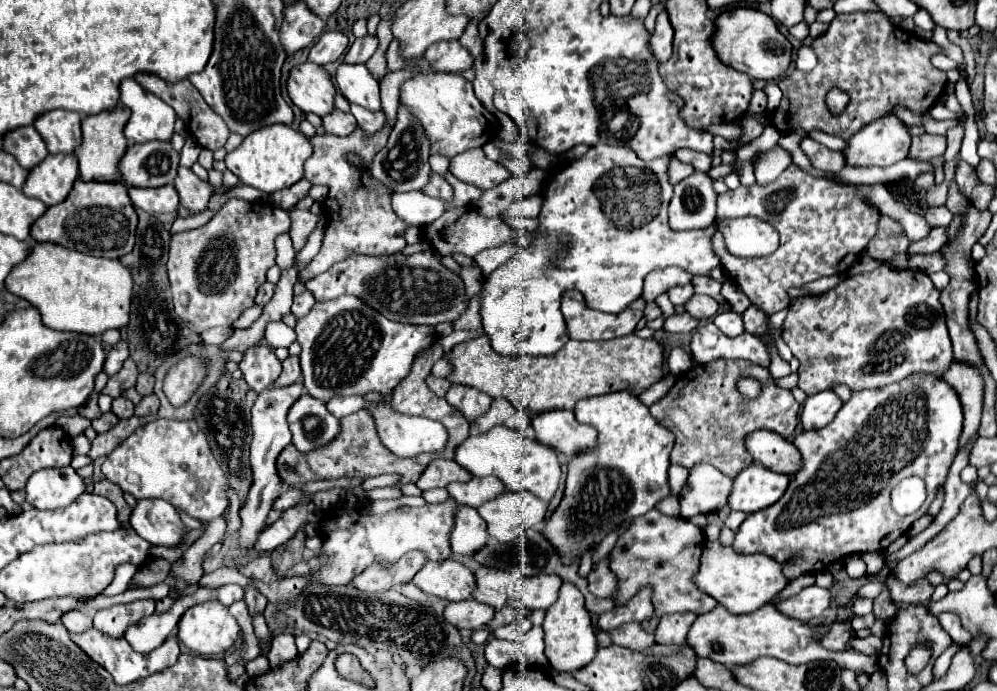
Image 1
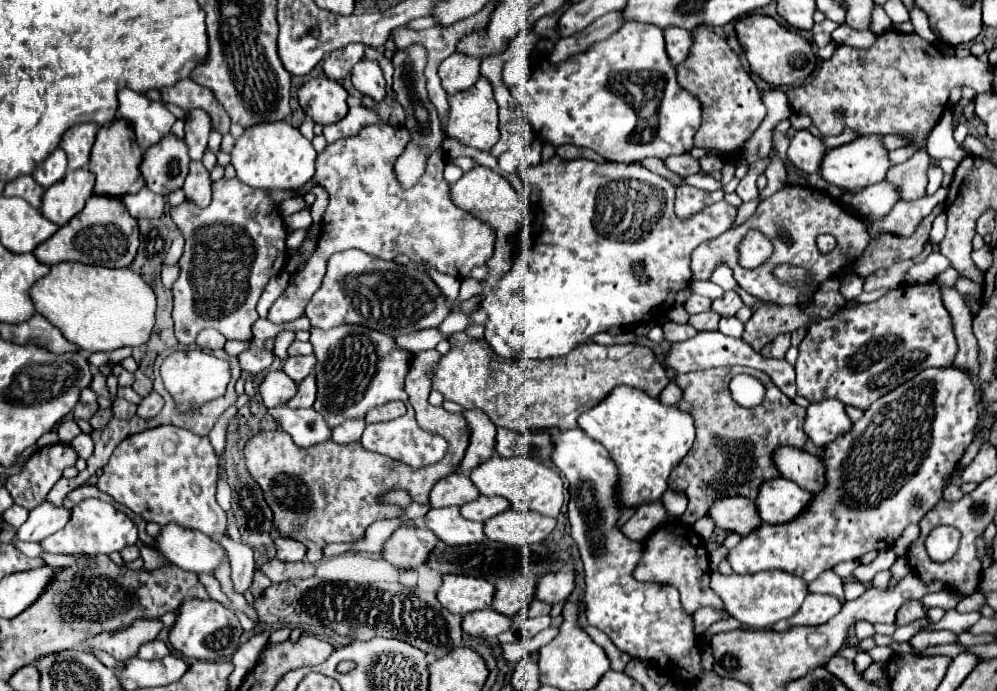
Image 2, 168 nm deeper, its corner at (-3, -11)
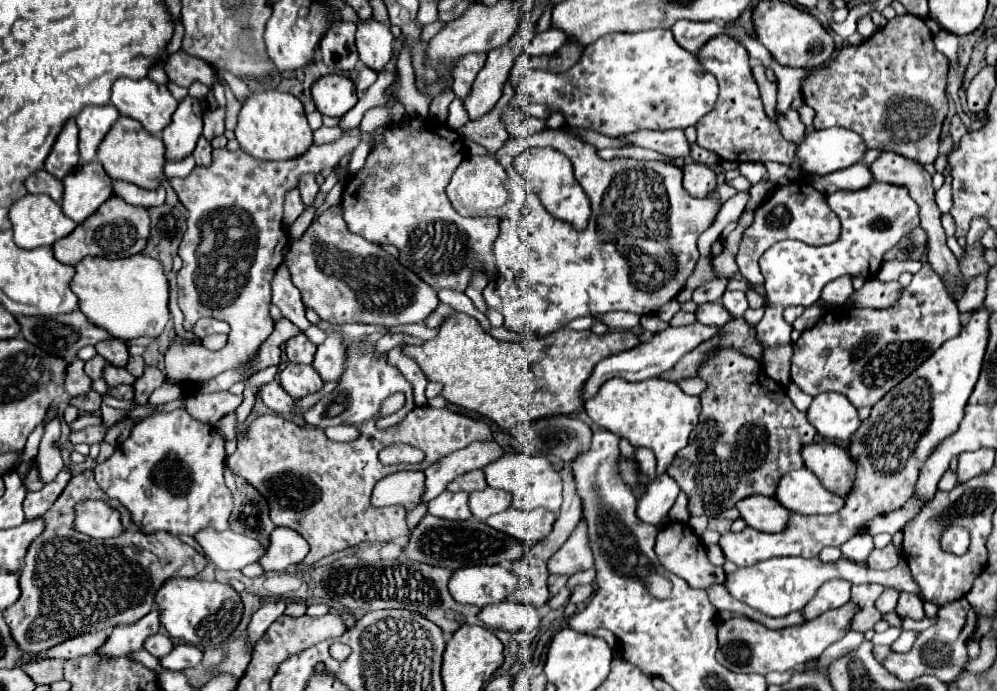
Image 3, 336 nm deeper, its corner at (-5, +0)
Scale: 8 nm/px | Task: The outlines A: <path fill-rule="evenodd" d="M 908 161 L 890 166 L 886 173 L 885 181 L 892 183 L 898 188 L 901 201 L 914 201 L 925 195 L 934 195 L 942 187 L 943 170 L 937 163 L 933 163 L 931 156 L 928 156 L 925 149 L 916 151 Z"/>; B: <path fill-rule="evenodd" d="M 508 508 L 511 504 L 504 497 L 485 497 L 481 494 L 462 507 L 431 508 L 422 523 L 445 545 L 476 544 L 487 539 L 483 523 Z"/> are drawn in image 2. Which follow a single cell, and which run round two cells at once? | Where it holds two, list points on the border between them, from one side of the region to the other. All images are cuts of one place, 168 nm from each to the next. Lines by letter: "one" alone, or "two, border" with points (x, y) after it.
A: two, border (933, 164), (927, 169), (925, 174), (927, 176), (926, 194)
B: two, border (460, 507), (459, 510), (463, 516), (470, 520), (479, 521), (482, 524)

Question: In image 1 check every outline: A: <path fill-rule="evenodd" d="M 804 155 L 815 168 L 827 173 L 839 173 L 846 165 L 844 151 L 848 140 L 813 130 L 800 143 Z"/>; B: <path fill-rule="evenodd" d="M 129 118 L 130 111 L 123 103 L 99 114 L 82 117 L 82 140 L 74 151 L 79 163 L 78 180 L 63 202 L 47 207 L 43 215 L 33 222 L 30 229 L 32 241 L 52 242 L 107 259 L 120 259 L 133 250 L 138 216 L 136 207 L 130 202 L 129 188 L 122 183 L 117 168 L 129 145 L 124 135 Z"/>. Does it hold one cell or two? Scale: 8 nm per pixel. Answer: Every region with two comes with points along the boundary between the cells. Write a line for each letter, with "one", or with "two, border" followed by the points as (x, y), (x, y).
A: two, border (807, 135), (825, 146), (843, 153)
B: two, border (78, 179), (99, 181), (120, 181)

